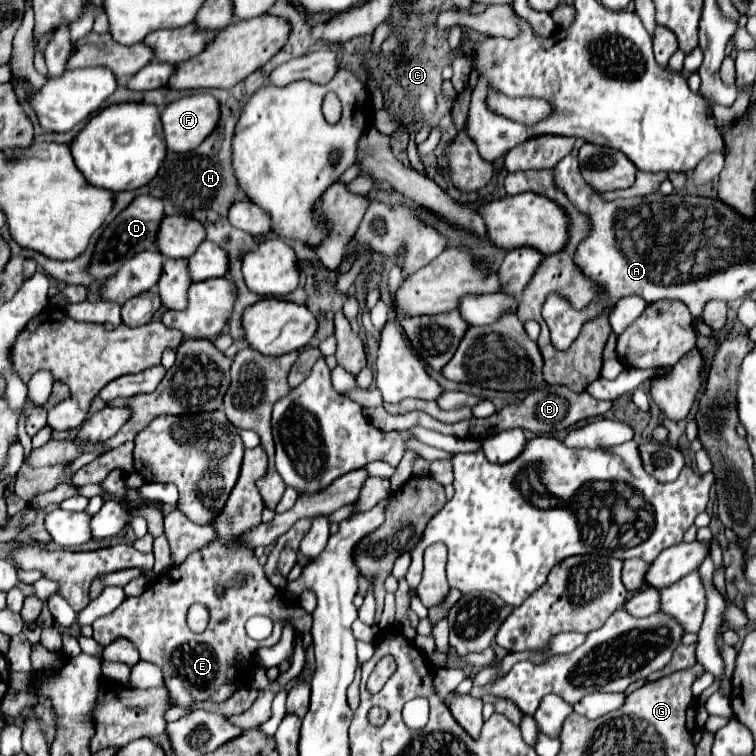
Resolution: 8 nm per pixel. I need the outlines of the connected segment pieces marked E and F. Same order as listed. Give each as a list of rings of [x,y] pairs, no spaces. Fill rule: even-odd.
[[[260,445],[256,449],[246,449],[236,489],[232,491],[228,505],[212,521],[212,527],[218,531],[218,541],[212,543],[208,549],[190,553],[184,565],[172,567],[168,573],[160,575],[140,597],[126,597],[112,613],[98,617],[92,623],[94,639],[102,645],[108,645],[116,637],[126,637],[134,643],[134,631],[140,631],[138,635],[146,639],[140,639],[138,643],[144,643],[144,647],[150,649],[150,657],[142,659],[150,659],[162,667],[164,683],[174,705],[190,707],[194,701],[200,699],[224,701],[232,693],[232,685],[242,681],[240,663],[236,659],[238,653],[252,659],[258,647],[276,645],[286,623],[292,625],[296,635],[304,635],[312,627],[312,615],[308,615],[300,607],[300,603],[288,601],[284,593],[266,579],[264,569],[258,565],[252,549],[238,541],[240,535],[248,531],[248,527],[262,523],[260,517],[264,501],[256,489],[256,479],[266,473],[266,467],[268,461]],[[236,575],[244,575],[242,587],[224,587],[224,591],[218,595],[216,589],[230,583]],[[194,603],[202,603],[210,613],[208,627],[202,633],[190,631],[186,621],[188,609]],[[252,615],[266,615],[274,621],[274,631],[268,639],[254,641],[248,637],[244,625]]]
[[[196,93],[170,103],[162,111],[168,151],[186,153],[196,149],[220,121],[220,105],[210,93]]]

